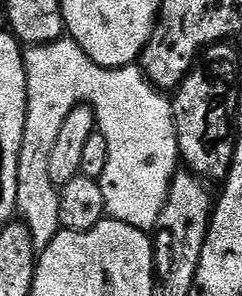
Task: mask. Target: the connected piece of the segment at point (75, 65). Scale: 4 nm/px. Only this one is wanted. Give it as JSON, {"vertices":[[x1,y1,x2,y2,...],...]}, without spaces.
{"vertices":[[68,36,56,42,31,46,25,51,26,59,26,123,24,140,18,161,18,205,21,221,30,229,34,243,42,238,42,182,44,186,44,142,42,146,42,125,46,122,46,102,70,102,66,104,89,104,94,110,97,133,108,140,108,168,101,176,106,213,113,221,123,222,137,230,153,231,158,226,160,212,168,200,168,188,180,166,178,141,174,127,174,107,171,99,157,90,143,75,137,65,121,66,115,70,96,64]]}

